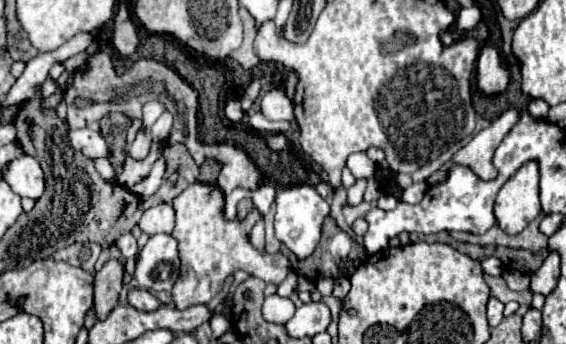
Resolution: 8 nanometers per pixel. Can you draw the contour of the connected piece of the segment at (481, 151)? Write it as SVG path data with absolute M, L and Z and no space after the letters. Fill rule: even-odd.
M515 109L505 111L499 119L495 119L487 129L483 129L479 135L473 137L471 143L467 143L461 151L457 151L449 163L445 163L441 169L437 169L433 175L427 177L429 185L443 183L449 175L449 171L455 165L469 165L475 173L479 173L483 179L495 179L497 169L493 167L493 153L497 145L503 141L503 137L511 131L511 127L517 123L519 113Z

